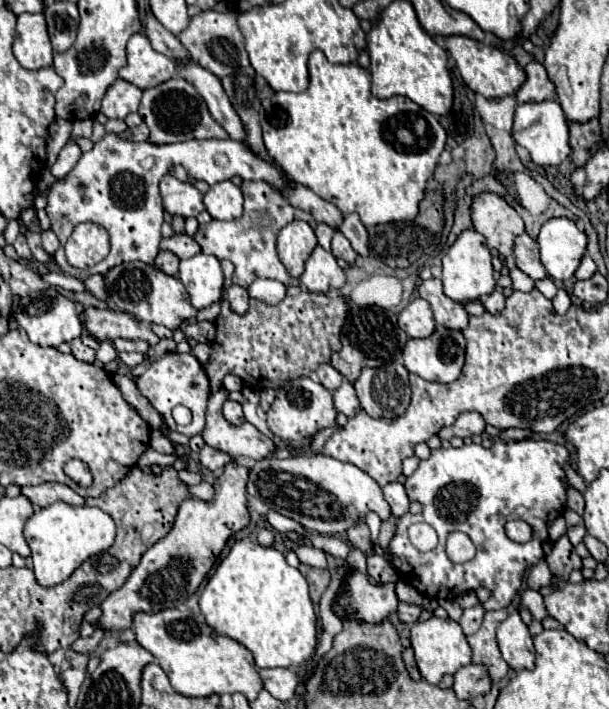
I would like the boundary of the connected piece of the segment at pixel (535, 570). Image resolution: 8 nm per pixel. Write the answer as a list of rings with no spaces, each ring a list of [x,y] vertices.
[[[546,559],[539,561],[535,567],[531,567],[529,575],[527,575],[527,585],[535,591],[539,591],[541,587],[547,587],[551,583],[551,571],[547,565]]]

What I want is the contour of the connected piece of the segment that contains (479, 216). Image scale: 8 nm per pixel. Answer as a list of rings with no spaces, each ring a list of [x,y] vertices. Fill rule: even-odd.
[[[484,192],[471,201],[473,227],[487,239],[487,247],[509,257],[513,241],[525,231],[519,213],[496,194]]]

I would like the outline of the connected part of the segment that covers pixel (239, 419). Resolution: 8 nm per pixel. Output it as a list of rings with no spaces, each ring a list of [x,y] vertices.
[[[225,401],[223,403],[223,417],[233,423],[233,425],[241,425],[245,421],[243,417],[243,407],[237,401]]]

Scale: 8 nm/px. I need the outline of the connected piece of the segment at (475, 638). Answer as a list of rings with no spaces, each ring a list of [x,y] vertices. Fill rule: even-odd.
[[[507,609],[487,611],[481,629],[475,635],[467,637],[467,643],[473,649],[473,659],[471,661],[477,663],[477,665],[487,667],[493,683],[499,683],[509,671],[509,665],[501,657],[499,647],[497,647],[497,639],[495,639],[495,631],[497,631],[499,623],[503,619],[507,619],[507,615],[509,615]]]

